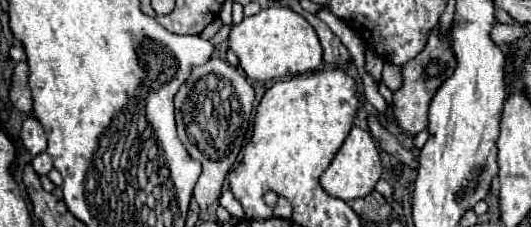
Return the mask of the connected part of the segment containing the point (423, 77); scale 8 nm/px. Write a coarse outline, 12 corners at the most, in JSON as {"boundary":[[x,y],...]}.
{"boundary":[[429,34],[421,54],[401,66],[393,120],[415,136],[429,102],[455,70],[449,38]]}

